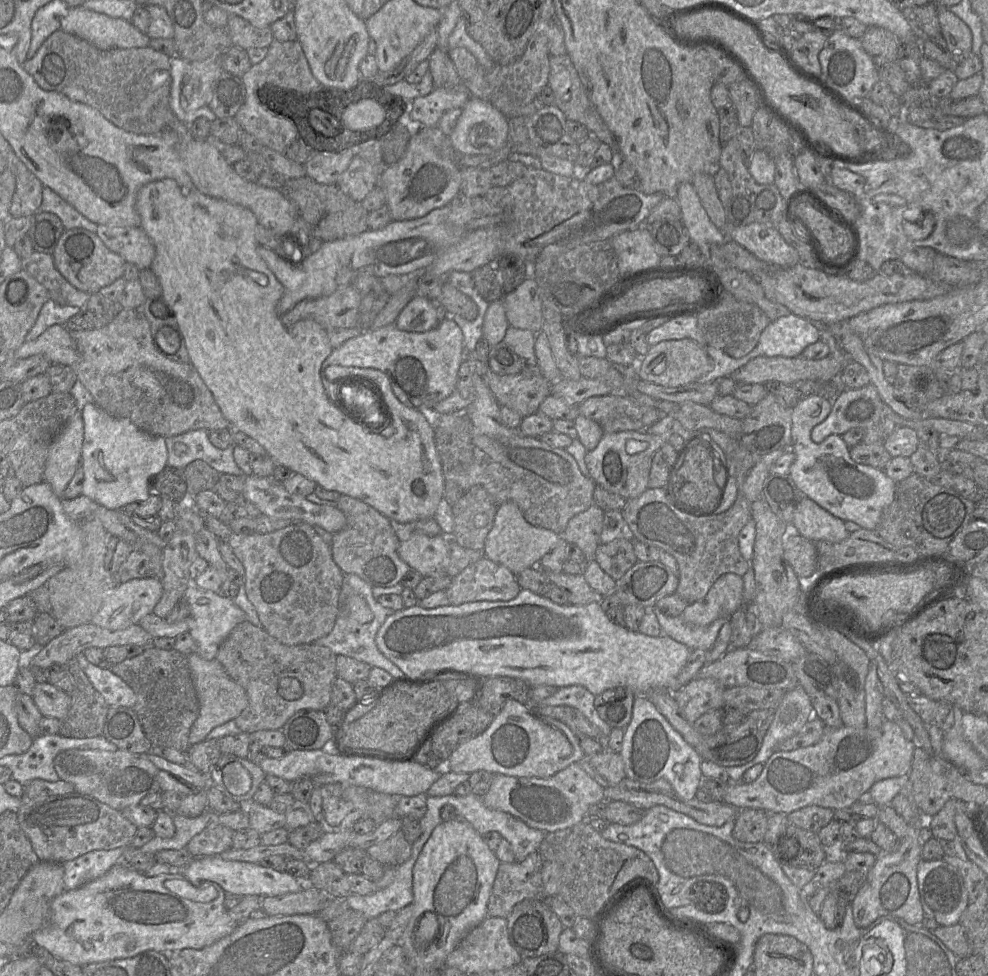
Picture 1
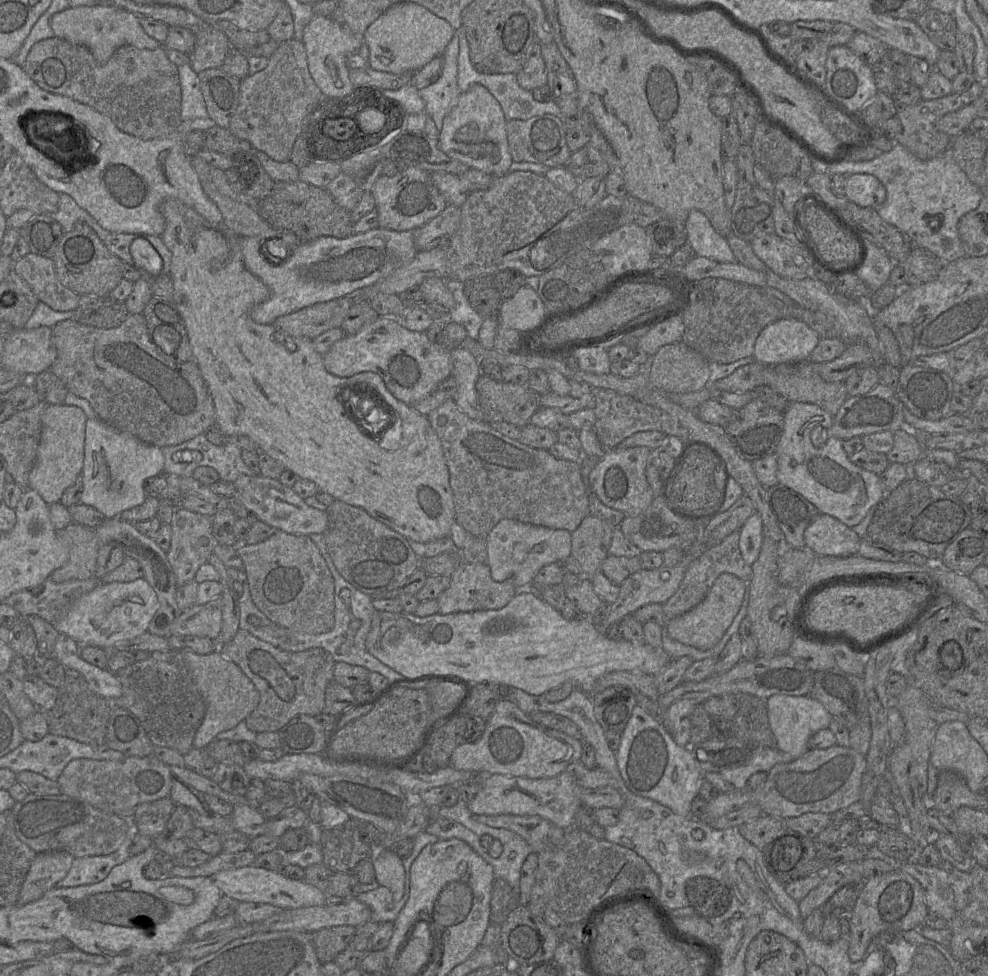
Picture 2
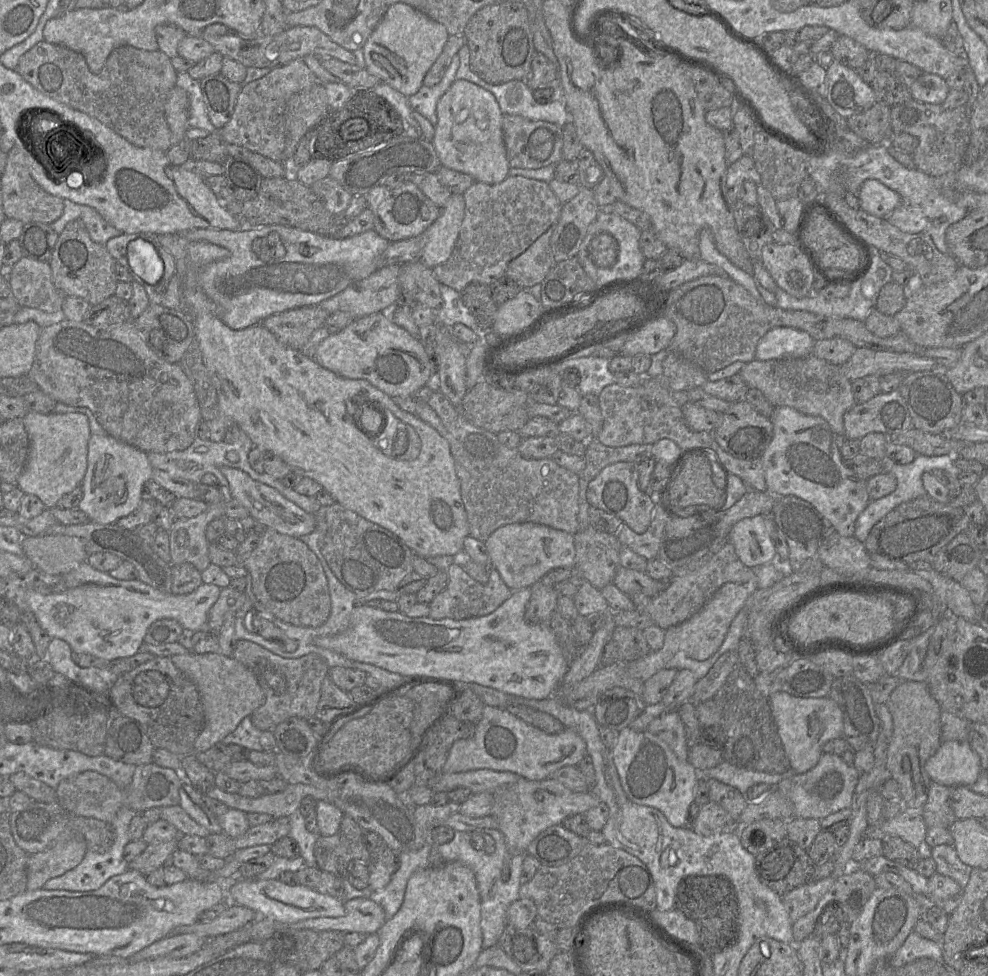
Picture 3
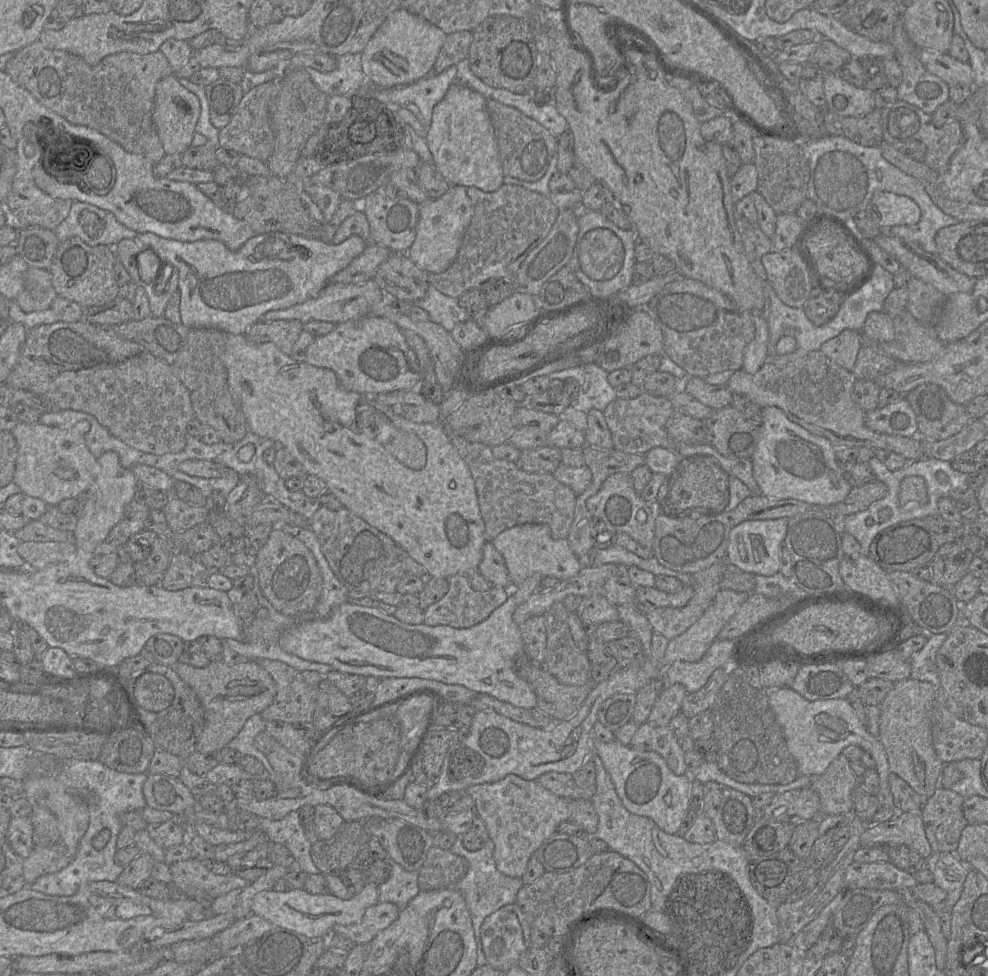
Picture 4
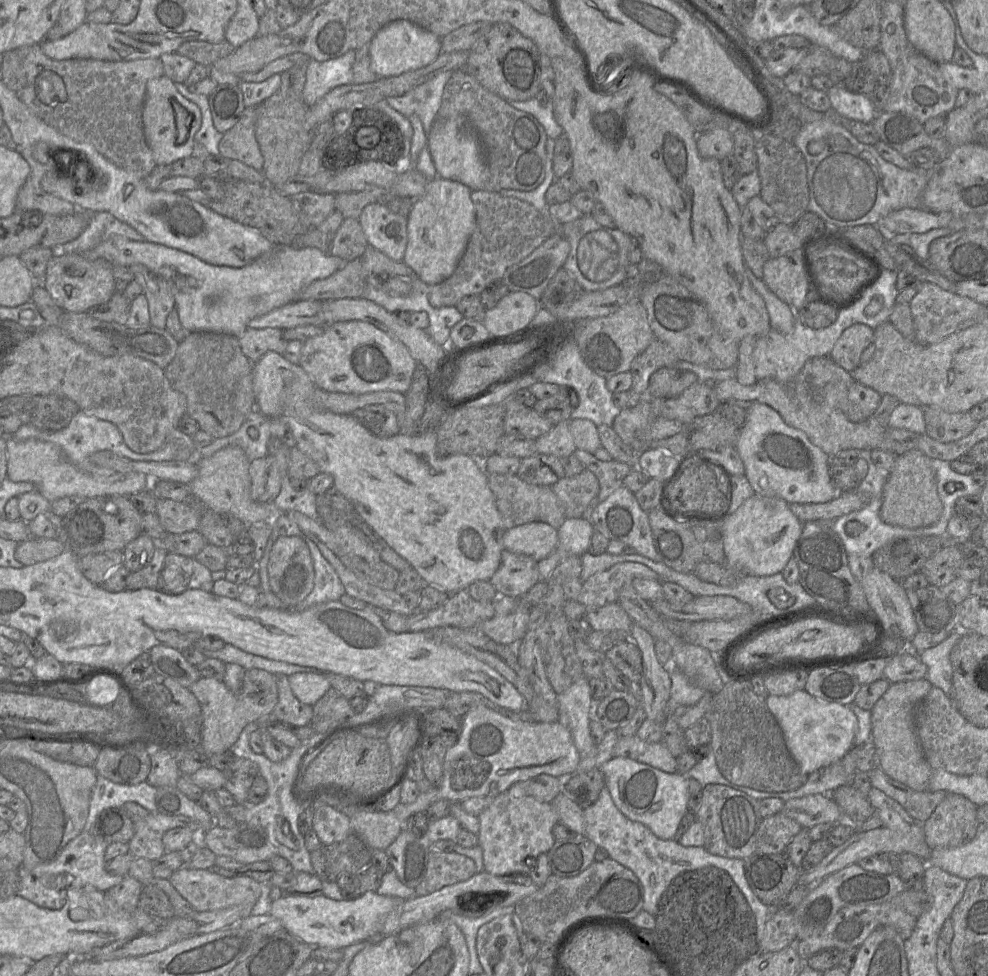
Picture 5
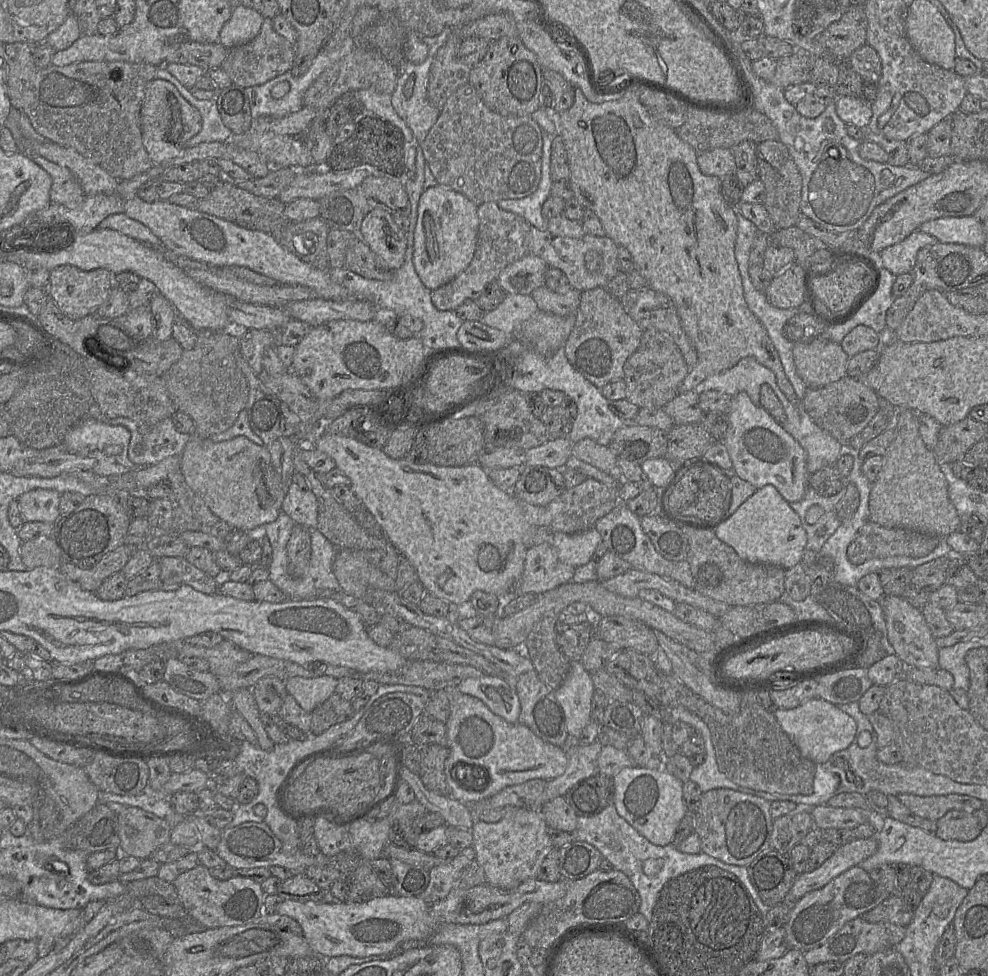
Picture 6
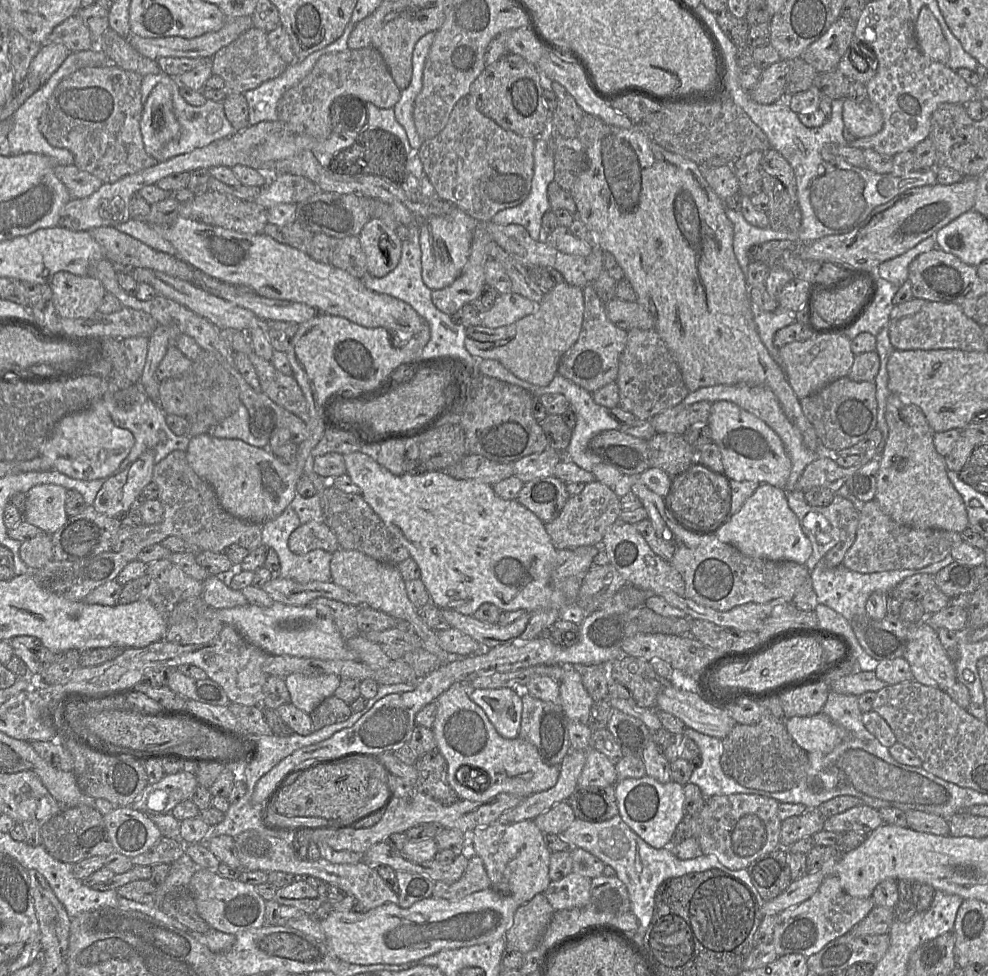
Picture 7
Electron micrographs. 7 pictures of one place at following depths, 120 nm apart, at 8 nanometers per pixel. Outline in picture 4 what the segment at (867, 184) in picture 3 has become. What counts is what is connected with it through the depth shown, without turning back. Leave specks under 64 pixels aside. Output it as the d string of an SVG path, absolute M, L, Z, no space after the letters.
M877 191L870 202L870 214L880 228L912 226L919 222L921 210L911 198L891 192Z

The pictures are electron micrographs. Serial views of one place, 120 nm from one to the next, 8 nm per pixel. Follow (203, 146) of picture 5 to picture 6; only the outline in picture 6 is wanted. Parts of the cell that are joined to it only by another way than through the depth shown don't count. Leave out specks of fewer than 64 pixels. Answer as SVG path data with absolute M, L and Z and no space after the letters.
M186 87L178 88L180 95L193 107L195 107L202 118L202 127L198 134L186 143L186 148L191 148L202 142L224 142L231 135L235 135L222 122L214 100L199 100L192 96Z

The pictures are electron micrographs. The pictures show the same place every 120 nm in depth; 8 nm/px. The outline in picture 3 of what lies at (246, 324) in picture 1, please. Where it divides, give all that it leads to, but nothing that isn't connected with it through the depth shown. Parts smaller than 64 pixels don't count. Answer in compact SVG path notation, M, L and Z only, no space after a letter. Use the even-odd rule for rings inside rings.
M191 242L186 248L186 256L175 260L176 274L182 282L182 307L194 319L195 339L218 395L219 414L207 422L210 440L224 440L227 428L236 424L249 436L255 447L279 456L292 472L318 482L322 490L326 490L337 503L397 535L414 554L423 558L462 555L469 525L449 442L419 417L399 408L393 398L367 380L338 376L300 350L281 343L262 324L241 330L228 327L217 317L214 303L201 289L198 273L205 265L229 255L229 250L224 247L209 242ZM359 402L380 412L389 410L401 422L412 426L421 440L419 456L410 461L396 460L375 447L372 437L378 433L367 435L359 426L359 421L354 420L356 412L352 406Z

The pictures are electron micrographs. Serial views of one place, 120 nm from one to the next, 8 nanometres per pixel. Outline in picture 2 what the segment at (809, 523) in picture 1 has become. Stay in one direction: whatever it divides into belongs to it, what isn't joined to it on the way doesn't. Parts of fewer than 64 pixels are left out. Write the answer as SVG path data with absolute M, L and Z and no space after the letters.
M819 513L805 529L804 541L817 556L848 557L857 554L861 538L838 519Z

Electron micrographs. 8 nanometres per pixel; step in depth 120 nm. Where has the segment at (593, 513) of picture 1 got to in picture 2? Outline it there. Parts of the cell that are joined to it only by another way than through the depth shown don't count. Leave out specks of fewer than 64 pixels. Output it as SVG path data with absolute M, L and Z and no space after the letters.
M588 514L576 530L571 532L571 555L579 562L585 578L591 580L593 575L601 570L603 561L609 555L613 529L608 522Z

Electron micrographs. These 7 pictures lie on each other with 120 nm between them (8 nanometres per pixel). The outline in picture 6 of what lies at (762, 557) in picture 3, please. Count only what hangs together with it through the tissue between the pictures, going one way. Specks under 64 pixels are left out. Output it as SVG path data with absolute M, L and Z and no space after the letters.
M766 485L748 498L715 529L716 536L750 563L784 569L799 564L807 547L807 534L800 518L773 485Z

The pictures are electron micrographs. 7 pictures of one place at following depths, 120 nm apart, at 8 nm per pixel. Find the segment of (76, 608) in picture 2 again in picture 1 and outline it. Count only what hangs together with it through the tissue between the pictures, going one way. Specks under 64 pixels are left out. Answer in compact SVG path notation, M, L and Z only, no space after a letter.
M154 576L131 579L124 583L119 583L104 599L100 610L92 618L91 623L111 631L123 630L131 625L139 624L139 621L144 616L153 612L162 595L162 581Z

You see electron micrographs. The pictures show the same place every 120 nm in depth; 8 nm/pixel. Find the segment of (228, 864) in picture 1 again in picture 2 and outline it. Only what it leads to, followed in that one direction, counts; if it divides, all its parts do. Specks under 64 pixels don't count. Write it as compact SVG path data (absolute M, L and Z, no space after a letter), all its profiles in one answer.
M255 865L223 870L211 876L223 895L239 902L265 903L282 910L323 905L328 895L313 885L286 877L280 871L271 871Z

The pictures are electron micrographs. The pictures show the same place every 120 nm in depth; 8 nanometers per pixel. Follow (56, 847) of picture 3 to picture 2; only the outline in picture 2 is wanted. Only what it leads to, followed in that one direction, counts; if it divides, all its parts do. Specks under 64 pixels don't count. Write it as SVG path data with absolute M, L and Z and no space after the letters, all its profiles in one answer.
M64 851L38 853L22 884L17 905L26 905L40 899L65 878L74 856Z

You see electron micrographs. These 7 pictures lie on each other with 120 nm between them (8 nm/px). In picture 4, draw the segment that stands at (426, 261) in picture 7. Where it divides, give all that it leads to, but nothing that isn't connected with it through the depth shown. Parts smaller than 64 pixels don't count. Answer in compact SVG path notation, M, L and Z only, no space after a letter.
M451 185L449 190L437 199L427 199L419 204L419 219L416 238L406 252L409 259L427 273L441 273L455 260L473 215L473 208L466 193L467 188Z

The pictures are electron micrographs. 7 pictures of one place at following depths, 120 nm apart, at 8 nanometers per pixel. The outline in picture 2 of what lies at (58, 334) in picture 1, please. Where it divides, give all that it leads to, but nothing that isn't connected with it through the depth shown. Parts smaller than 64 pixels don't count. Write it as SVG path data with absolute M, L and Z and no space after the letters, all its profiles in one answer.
M42 326L32 330L14 329L8 336L3 349L3 368L24 377L35 377L50 370L57 357L57 350L52 343L52 328Z

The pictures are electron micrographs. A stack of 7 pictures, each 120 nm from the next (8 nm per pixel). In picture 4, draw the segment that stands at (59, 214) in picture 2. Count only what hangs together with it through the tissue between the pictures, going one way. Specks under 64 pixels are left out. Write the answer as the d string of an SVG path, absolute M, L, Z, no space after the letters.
M72 201L68 216L53 230L59 242L71 237L79 237L89 246L105 245L114 247L123 239L134 238L137 232L122 225L109 211L88 203Z

